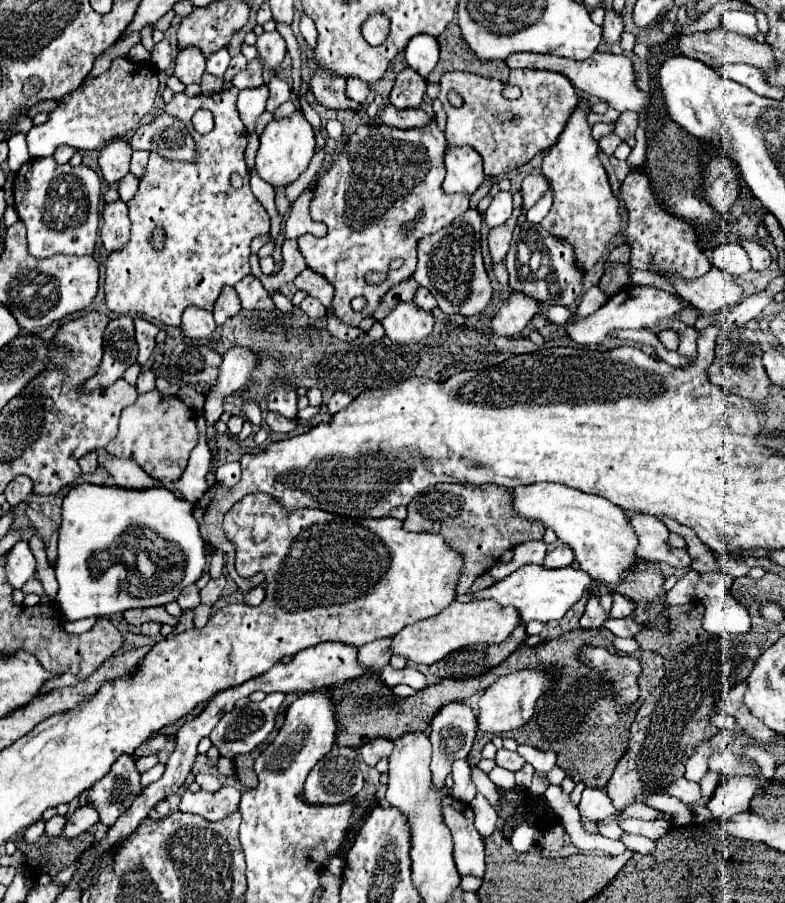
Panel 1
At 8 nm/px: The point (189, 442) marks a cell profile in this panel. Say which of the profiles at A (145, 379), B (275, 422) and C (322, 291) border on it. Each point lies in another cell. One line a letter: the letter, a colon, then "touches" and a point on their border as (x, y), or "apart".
A: touches (147, 392)
B: apart
C: apart

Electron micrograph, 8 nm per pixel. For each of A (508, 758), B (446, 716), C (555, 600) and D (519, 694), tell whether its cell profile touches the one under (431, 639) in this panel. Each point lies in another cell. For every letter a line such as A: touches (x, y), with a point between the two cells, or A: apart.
A: apart
B: apart
C: touches (501, 607)
D: apart

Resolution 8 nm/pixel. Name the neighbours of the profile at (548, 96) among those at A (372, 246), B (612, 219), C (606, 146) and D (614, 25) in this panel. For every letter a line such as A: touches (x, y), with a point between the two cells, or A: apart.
A: touches (445, 139)
B: touches (566, 123)
C: apart
D: apart

